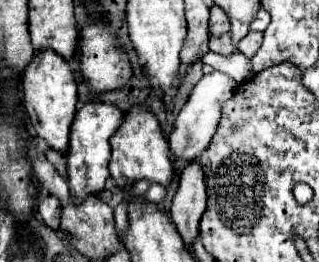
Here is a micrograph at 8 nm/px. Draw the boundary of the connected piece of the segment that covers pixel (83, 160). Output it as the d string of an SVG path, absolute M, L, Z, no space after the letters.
M93 100L85 104L71 124L71 142L67 152L67 182L71 188L71 196L81 202L89 194L97 194L105 188L105 180L109 178L109 158L111 158L111 146L109 138L117 132L117 128L123 122L123 112L117 104L107 104L101 100Z

